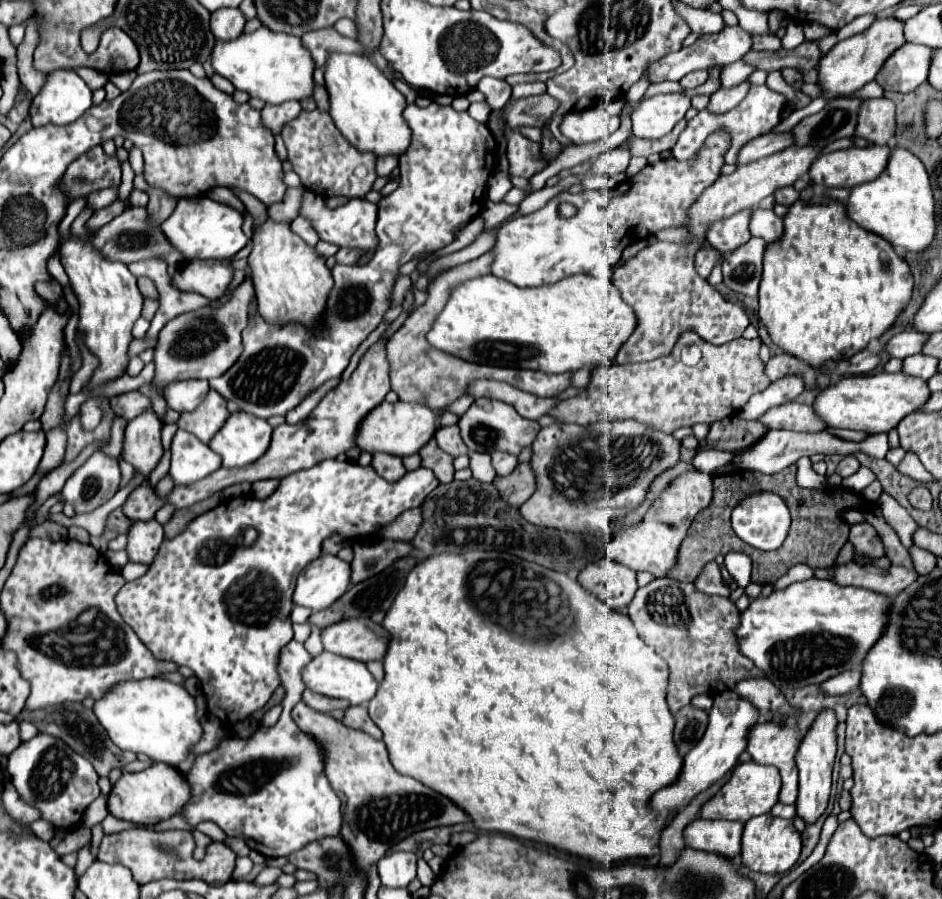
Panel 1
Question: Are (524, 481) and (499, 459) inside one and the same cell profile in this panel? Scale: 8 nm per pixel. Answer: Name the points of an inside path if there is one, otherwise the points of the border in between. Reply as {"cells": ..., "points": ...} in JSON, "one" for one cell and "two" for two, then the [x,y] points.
{"cells":"two","points":[[496,476],[506,477],[507,475],[510,475],[515,470],[515,467],[518,464]]}

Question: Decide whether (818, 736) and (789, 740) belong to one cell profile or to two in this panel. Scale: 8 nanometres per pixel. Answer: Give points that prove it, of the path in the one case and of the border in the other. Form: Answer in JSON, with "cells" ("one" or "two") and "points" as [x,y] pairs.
{"cells":"two","points":[[795,804],[797,802],[797,797],[799,794],[799,776],[798,767],[796,764],[796,754],[799,750],[799,745],[801,744],[802,739]]}

